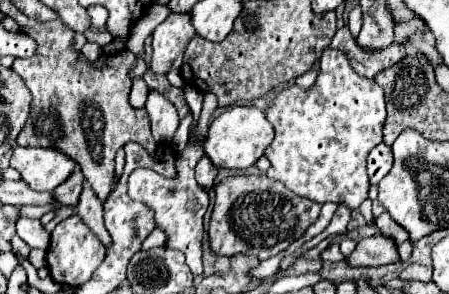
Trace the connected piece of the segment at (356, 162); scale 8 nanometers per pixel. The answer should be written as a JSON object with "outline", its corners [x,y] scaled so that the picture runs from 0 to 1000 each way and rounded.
{"outline":[[[726,163],[713,197],[713,252],[704,286],[682,306],[659,286],[624,306],[588,388],[615,449],[606,490],[588,517],[601,544],[601,571],[592,585],[597,605],[624,612],[641,646],[708,694],[744,687],[788,714],[820,673],[824,612],[815,592],[815,531],[851,483],[851,429],[860,408],[855,306],[837,286],[837,272],[811,272],[811,259],[797,259],[766,177]]]}

